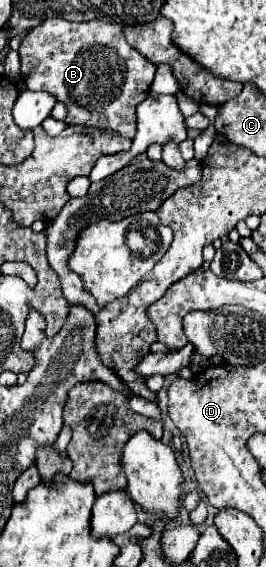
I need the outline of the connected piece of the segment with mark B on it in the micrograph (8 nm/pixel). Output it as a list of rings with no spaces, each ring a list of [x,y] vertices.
[[[49,18],[39,28],[33,28],[31,34],[19,46],[21,56],[21,76],[29,90],[45,90],[57,96],[59,102],[67,106],[69,116],[65,124],[95,126],[103,130],[115,130],[125,138],[135,136],[135,106],[143,102],[143,96],[149,94],[149,86],[155,76],[155,64],[145,56],[133,50],[123,38],[123,26],[103,20],[91,22],[69,22],[59,18]]]

